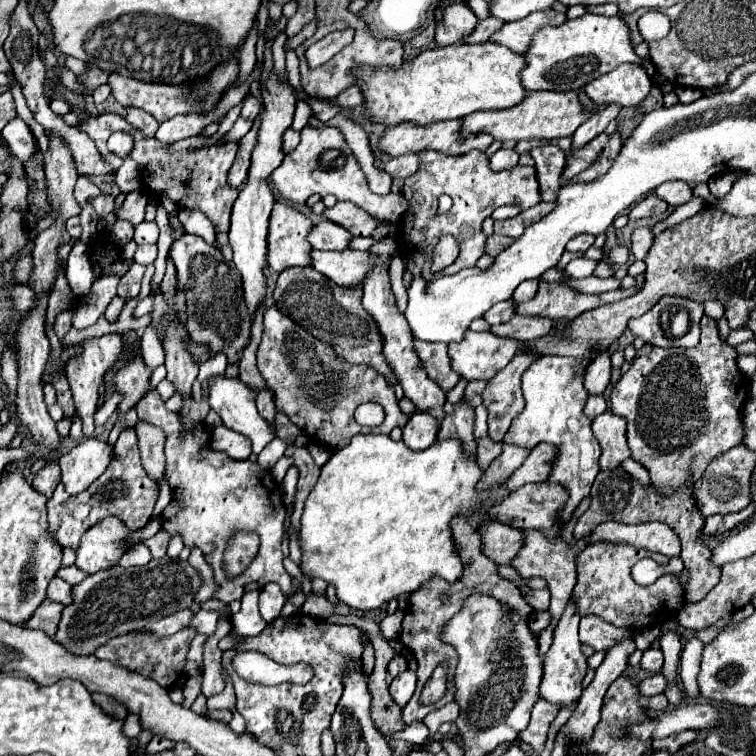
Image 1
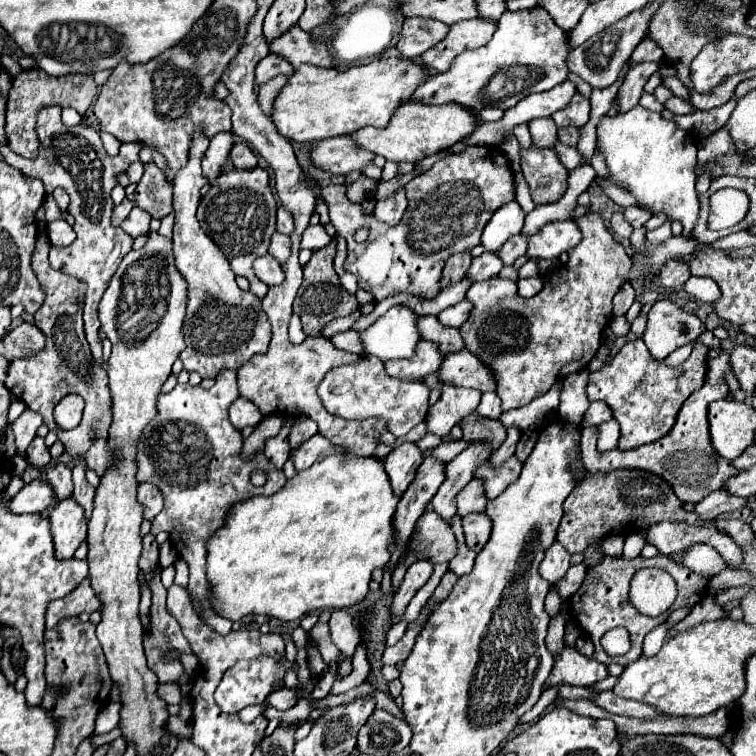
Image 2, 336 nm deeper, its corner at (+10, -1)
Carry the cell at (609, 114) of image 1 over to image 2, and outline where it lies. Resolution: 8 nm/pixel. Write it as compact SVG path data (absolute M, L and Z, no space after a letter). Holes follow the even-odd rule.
M656 1L652 5L646 5L640 11L630 13L626 19L620 19L618 23L606 27L604 31L596 33L588 41L584 41L576 49L572 49L570 55L568 55L568 59L566 59L570 71L576 73L580 79L584 79L592 89L606 89L606 87L610 87L618 79L622 67L630 59L630 55L636 49L636 45L646 37L650 15L658 9L658 3L660 1Z

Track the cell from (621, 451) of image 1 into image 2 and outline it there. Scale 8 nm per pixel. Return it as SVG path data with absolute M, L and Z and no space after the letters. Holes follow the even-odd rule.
M720 349L720 353L708 361L708 373L706 373L706 383L690 395L676 419L674 429L658 439L658 443L642 445L632 451L606 451L600 453L597 449L598 429L597 426L584 427L582 429L582 467L588 473L598 473L598 471L614 471L614 469L624 469L624 467L634 467L634 469L644 469L650 473L660 475L666 479L676 497L684 503L698 503L712 491L718 491L724 487L726 479L738 475L736 467L730 467L730 461L722 459L710 441L710 423L708 423L708 407L716 399L724 399L728 395L728 385L724 375L730 373L730 353Z

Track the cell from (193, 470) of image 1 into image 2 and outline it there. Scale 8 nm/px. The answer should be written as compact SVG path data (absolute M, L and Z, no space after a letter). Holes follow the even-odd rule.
M220 371L216 385L208 391L202 387L192 387L188 383L178 383L170 393L162 393L158 397L158 417L150 423L152 433L150 433L150 425L148 425L144 431L144 437L138 445L138 475L136 475L138 481L150 481L156 487L160 487L160 491L164 493L164 509L154 517L152 533L154 535L160 531L170 533L170 543L174 545L178 555L182 559L186 559L186 563L190 567L188 591L192 593L192 597L200 605L202 619L220 635L230 633L232 623L230 623L230 619L222 619L222 615L218 615L210 607L210 583L206 579L206 557L208 557L206 541L210 539L210 535L214 535L226 523L226 517L228 517L232 505L246 501L254 495L272 495L272 493L280 491L286 483L284 473L276 471L262 453L250 463L244 463L240 459L242 435L236 427L232 427L232 423L228 419L228 407L238 397L240 397L240 393L238 393L238 385L236 385L236 371ZM254 469L262 469L264 473L268 473L266 485L262 485L262 487L252 485L250 475Z

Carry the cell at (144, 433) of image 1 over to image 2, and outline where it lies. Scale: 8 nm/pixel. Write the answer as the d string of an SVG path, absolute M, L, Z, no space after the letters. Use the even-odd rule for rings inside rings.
M140 483L140 487L138 487L138 501L146 505L144 519L150 519L150 521L162 511L162 505L164 505L162 493L152 483Z

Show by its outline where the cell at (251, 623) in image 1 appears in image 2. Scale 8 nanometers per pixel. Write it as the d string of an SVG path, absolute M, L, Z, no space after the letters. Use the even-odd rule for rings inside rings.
M346 449L298 471L282 491L234 505L226 525L208 539L208 581L212 583L214 609L230 621L248 613L292 621L316 609L348 609L360 603L368 593L372 571L390 561L390 545L396 541L394 513L398 501L400 497L390 487L382 459L360 457Z

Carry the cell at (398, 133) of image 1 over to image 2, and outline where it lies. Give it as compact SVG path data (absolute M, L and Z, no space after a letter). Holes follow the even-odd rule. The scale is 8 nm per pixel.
M332 137L314 143L312 147L312 161L314 165L330 171L330 173L352 173L362 171L368 163L374 161L376 155L370 155L370 151L358 149L358 143L346 137Z

